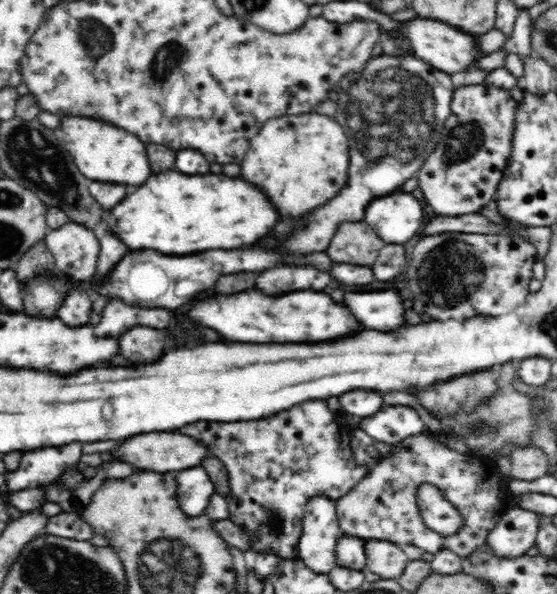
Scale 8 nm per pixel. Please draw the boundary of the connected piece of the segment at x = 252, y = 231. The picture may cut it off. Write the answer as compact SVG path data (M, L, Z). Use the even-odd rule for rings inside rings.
M176 171L152 175L142 187L118 203L108 218L109 230L132 249L156 249L164 255L190 255L210 249L238 249L264 237L280 219L242 179L226 175L184 175Z

